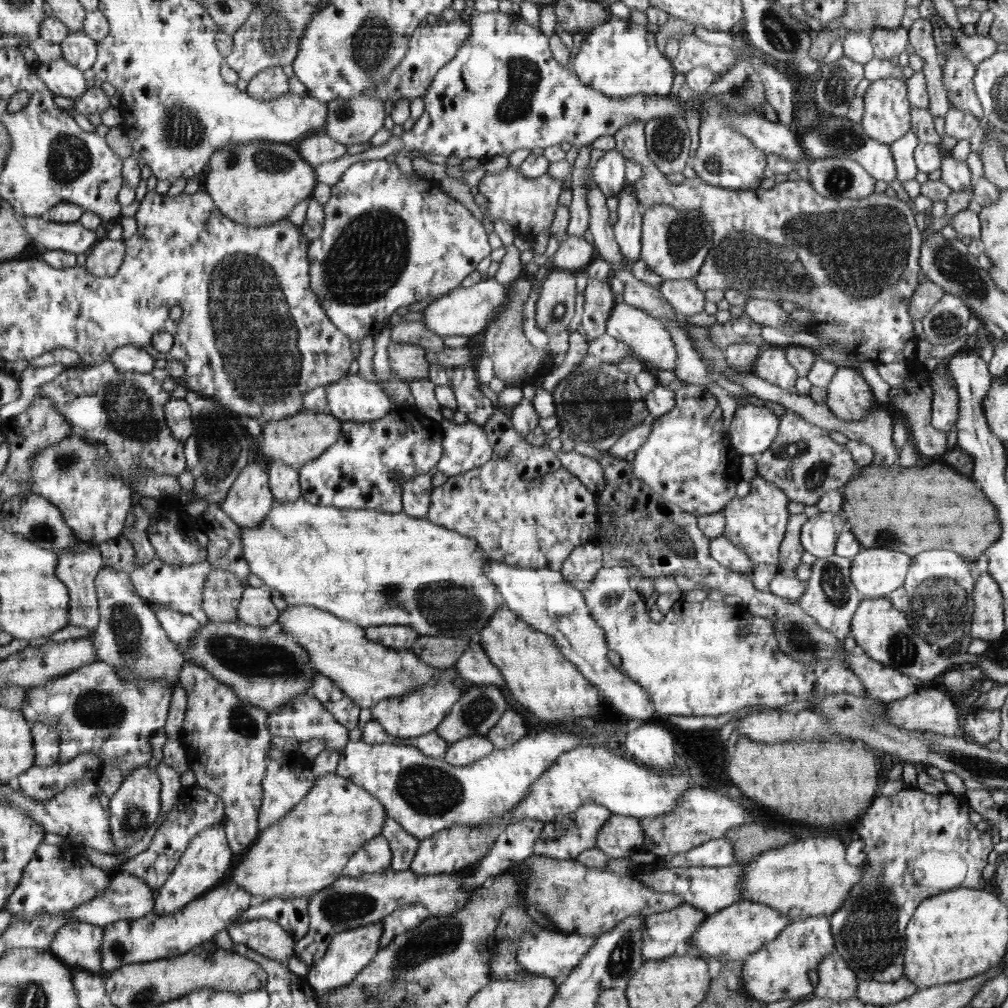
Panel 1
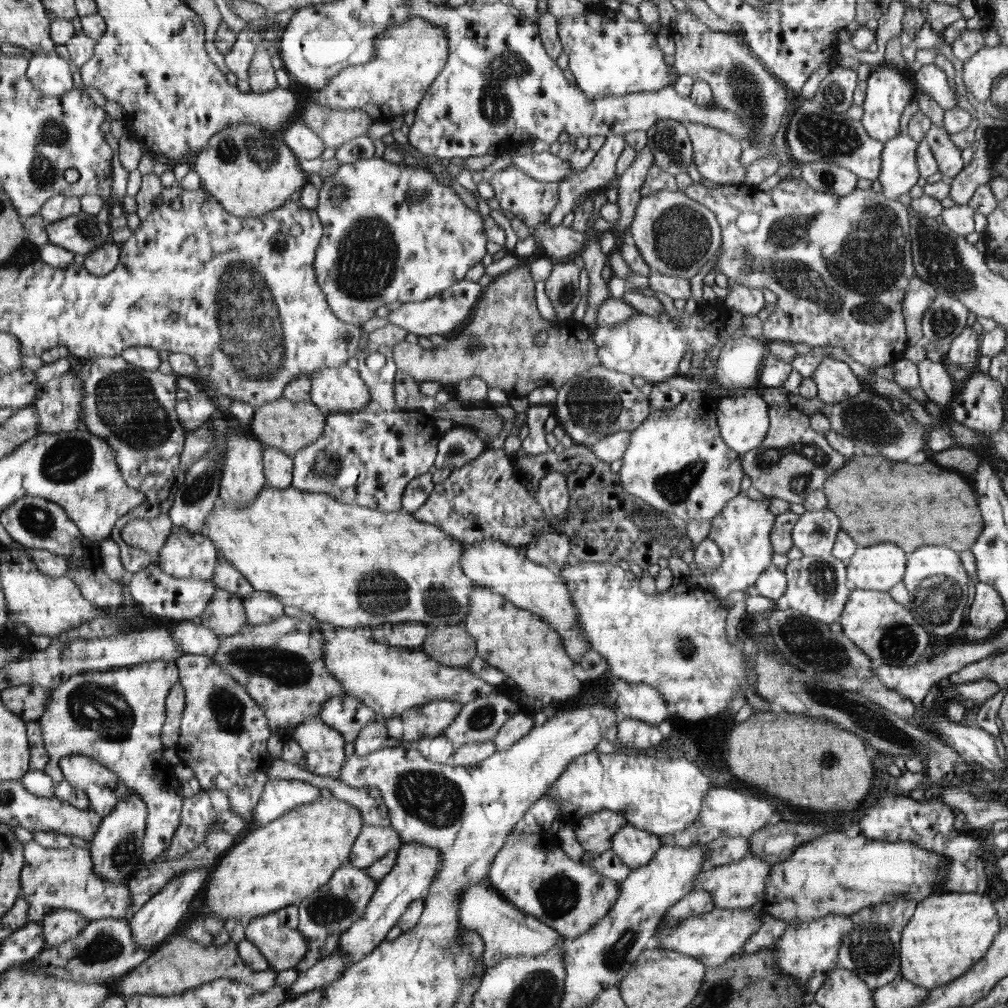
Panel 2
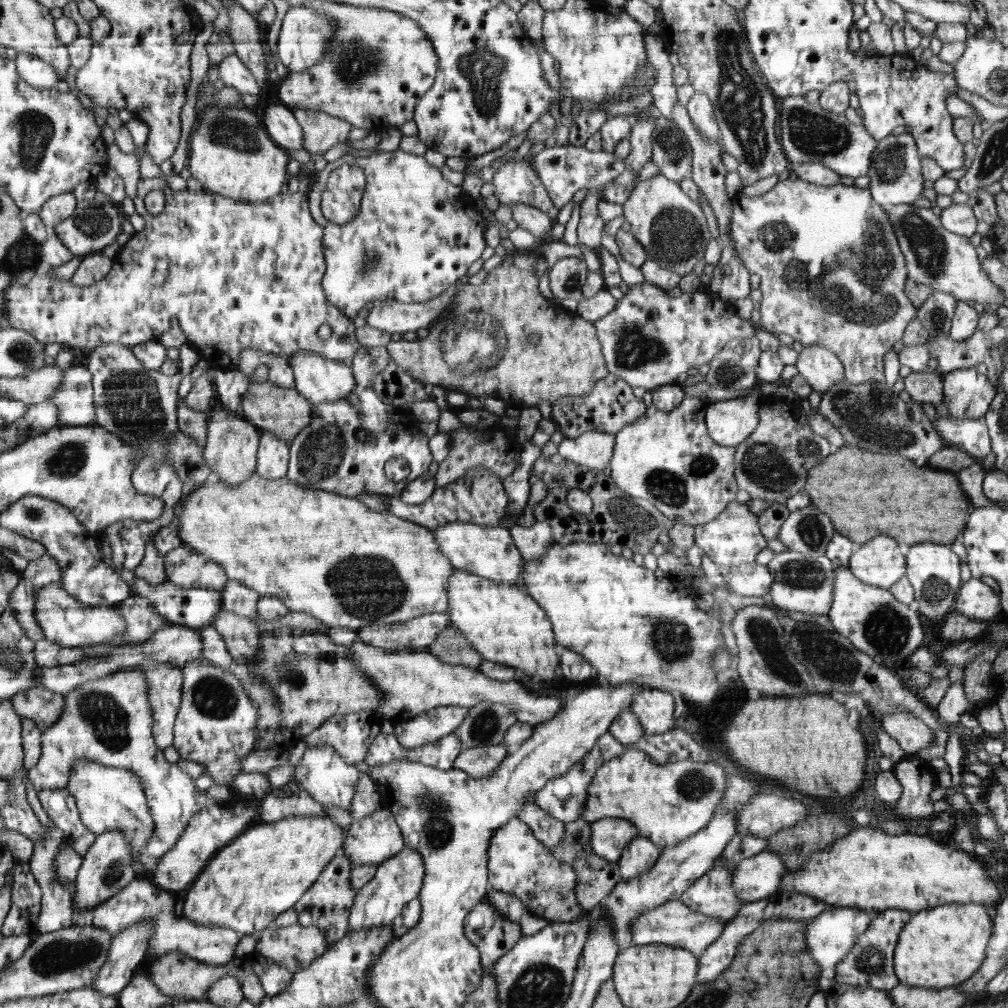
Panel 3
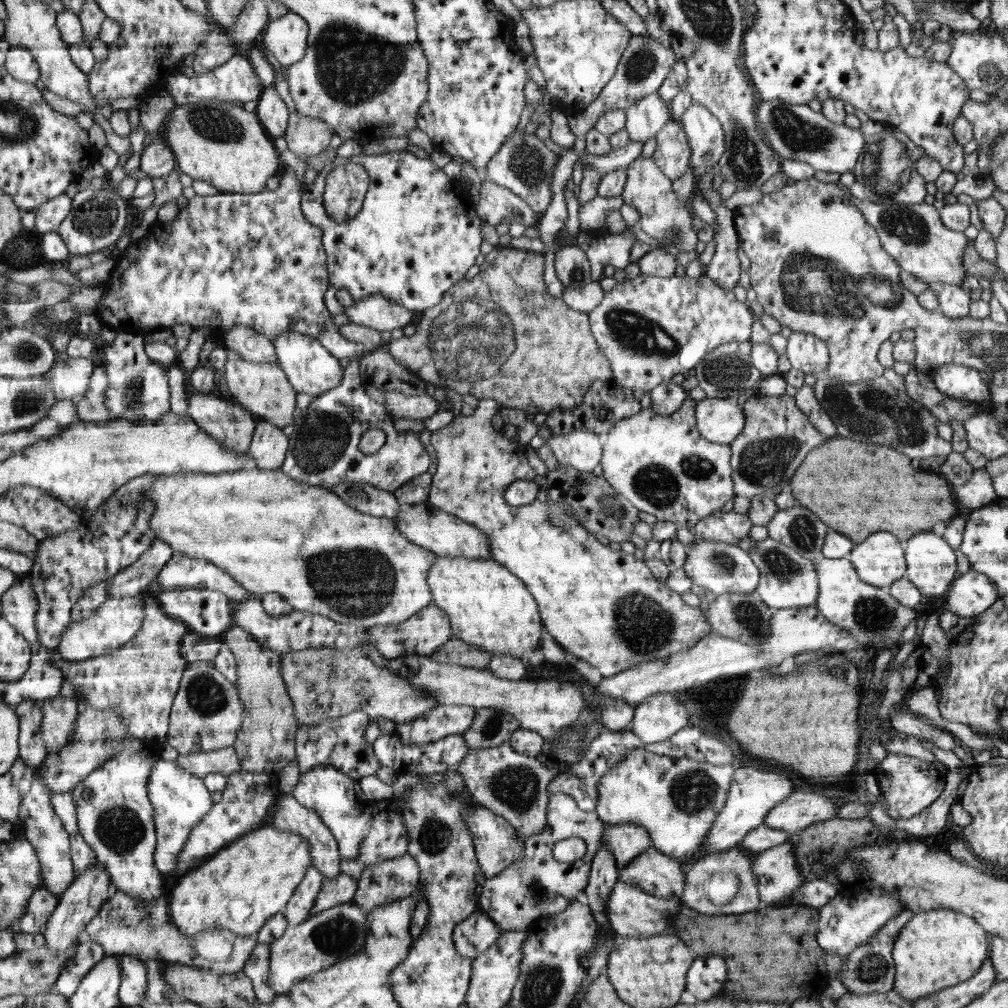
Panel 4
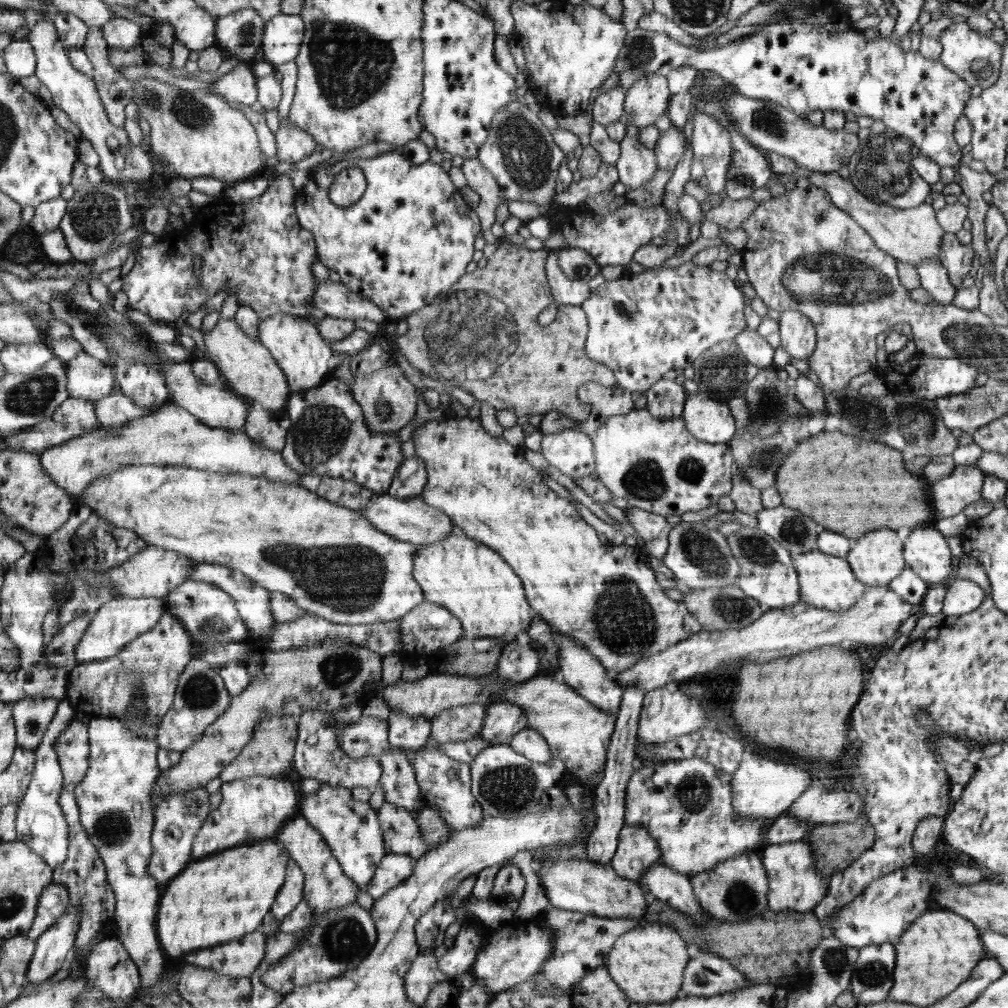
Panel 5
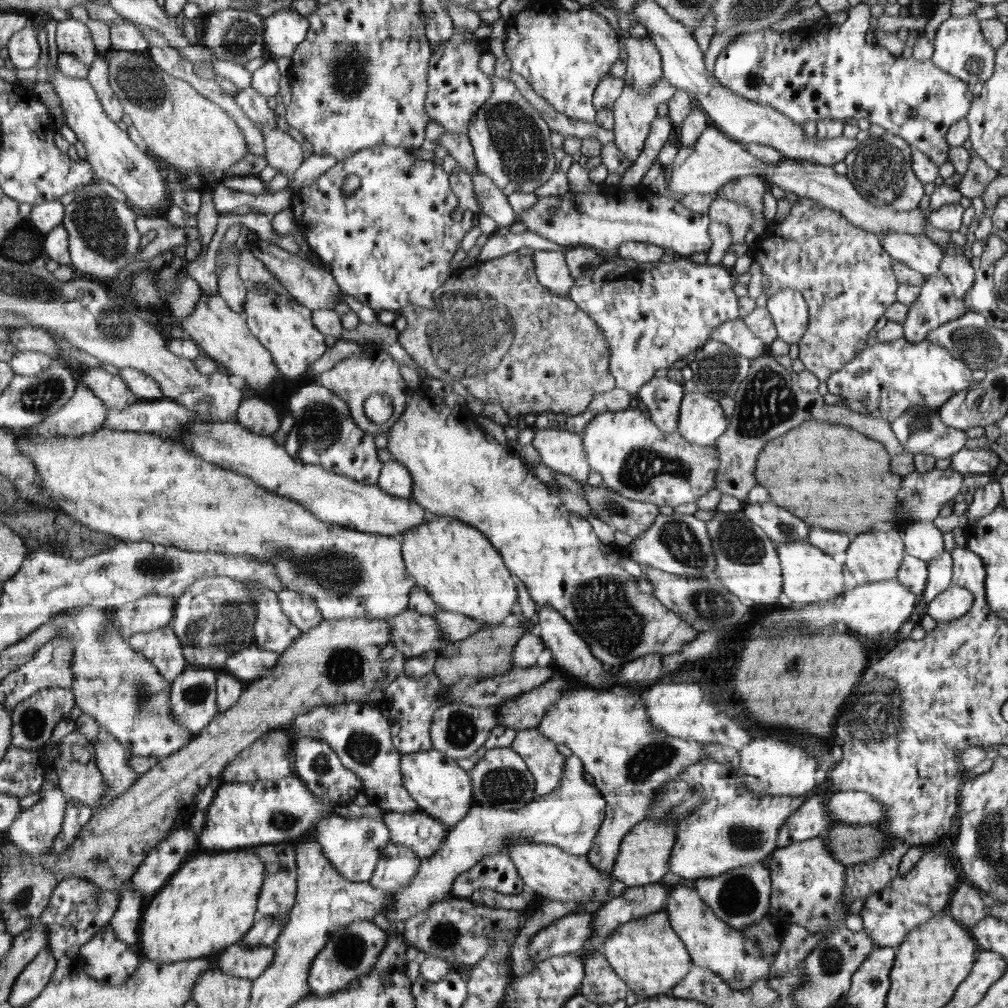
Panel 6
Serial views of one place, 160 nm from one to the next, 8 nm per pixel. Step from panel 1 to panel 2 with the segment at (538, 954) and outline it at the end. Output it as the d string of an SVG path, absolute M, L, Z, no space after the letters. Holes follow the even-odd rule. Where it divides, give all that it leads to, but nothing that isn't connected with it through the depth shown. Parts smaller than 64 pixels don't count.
M346 863L336 870L325 886L299 905L298 929L309 942L309 953L306 958L295 967L297 972L306 972L312 966L321 962L322 958L329 957L338 949L342 934L350 930L354 922L365 917L366 908L370 904L374 891L378 890L378 880L370 878L362 868L353 867ZM488 880L477 882L476 885L468 885L460 892L460 910L458 918L461 918L461 927L466 931L474 931L480 935L485 946L482 955L482 963L486 968L496 966L502 958L514 958L514 956L538 956L548 952L550 948L564 950L562 935L550 926L538 921L534 916L525 914L514 907L496 891Z

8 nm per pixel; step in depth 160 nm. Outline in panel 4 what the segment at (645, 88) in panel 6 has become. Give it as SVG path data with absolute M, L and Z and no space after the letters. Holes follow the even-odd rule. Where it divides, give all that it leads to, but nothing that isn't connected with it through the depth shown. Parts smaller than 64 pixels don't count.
M658 92L639 98L625 110L625 115L625 129L629 137L642 144L648 138L656 136L659 130L672 120L669 105Z

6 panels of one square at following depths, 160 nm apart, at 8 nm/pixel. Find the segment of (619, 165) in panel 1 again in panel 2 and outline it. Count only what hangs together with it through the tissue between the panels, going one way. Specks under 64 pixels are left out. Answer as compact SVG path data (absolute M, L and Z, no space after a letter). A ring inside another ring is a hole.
M623 134L605 137L602 148L598 150L592 162L583 171L573 171L561 183L560 204L550 214L547 223L560 225L564 217L575 208L575 202L585 192L596 192L607 187L607 184L618 178L617 162L626 147Z

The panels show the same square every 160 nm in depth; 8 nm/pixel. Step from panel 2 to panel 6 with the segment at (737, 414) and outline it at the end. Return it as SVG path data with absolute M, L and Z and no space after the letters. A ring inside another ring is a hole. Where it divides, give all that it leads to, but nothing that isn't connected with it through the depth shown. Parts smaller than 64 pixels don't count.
M684 391L677 430L686 441L699 446L715 445L728 430L729 418L722 411L718 397L700 392Z

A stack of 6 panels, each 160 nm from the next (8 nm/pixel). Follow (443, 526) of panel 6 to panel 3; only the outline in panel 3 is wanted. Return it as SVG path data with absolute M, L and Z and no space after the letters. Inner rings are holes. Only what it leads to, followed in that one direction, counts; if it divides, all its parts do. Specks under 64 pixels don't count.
M455 568L453 573L449 576L447 590L449 595L449 609L447 610L447 613L452 619L450 625L454 628L457 628L461 632L461 635L472 643L474 650L477 650L481 654L483 660L497 662L503 664L504 666L509 666L515 669L520 668L520 670L524 670L525 674L528 676L532 676L532 674L538 674L541 680L547 682L550 682L556 678L556 675L558 674L558 653L555 649L556 635L553 633L553 623L549 621L549 617L545 613L545 609L538 602L536 602L536 600L534 600L531 595L521 591L516 585L499 583L498 581L494 581L489 578L482 578L478 575L470 574L468 571Z

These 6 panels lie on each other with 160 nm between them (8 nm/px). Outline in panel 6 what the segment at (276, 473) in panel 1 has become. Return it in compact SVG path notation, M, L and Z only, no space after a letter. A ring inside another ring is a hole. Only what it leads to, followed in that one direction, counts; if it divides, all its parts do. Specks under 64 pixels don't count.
M247 393L241 400L241 408L237 412L235 421L254 434L269 437L273 437L280 426L276 410L264 400L254 398L252 393Z

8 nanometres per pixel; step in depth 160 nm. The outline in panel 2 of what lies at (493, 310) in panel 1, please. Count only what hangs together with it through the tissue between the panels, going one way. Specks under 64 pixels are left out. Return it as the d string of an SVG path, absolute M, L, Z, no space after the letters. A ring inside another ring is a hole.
M462 279L432 298L427 298L422 302L401 304L399 308L390 311L387 319L390 325L399 326L407 330L407 332L412 332L419 336L429 337L431 334L445 336L450 334L450 332L458 333L462 326L469 321L474 305L478 302L483 290L484 287L479 285L478 282Z

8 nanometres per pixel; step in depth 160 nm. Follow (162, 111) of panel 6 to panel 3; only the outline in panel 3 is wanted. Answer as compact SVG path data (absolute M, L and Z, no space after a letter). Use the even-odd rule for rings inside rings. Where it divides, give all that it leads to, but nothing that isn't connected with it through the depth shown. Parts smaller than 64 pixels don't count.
M212 106L202 111L196 120L195 127L189 138L188 161L191 176L203 184L206 192L226 195L228 198L249 203L266 203L276 196L286 178L288 156L282 148L274 146L270 136L266 134L260 120L246 112L245 107Z

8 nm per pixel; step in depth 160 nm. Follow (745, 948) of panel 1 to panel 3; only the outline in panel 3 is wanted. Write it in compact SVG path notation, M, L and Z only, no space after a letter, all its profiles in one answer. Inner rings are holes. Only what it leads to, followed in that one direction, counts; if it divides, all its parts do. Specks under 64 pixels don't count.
M670 900L662 906L658 906L656 910L650 910L648 914L644 912L640 918L630 922L630 931L634 935L634 945L668 945L677 946L676 948L684 948L690 950L694 954L704 954L704 950L708 950L709 944L717 941L720 934L724 934L728 921L718 919L717 917L708 917L692 911L682 904L681 900Z

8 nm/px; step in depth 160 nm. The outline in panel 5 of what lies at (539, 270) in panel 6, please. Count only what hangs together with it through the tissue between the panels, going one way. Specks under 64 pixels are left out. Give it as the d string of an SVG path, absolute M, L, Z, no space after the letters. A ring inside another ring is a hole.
M549 250L545 271L549 285L552 287L553 297L559 304L581 306L590 296L592 290L581 280L569 279L559 265L558 250Z

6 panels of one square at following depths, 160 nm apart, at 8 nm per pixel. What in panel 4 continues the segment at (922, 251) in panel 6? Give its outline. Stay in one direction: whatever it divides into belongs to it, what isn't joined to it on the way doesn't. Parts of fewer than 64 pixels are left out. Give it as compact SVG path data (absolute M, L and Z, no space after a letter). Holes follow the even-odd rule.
M930 283L929 288L937 294L939 310L950 318L967 317L971 303L970 295L960 285Z

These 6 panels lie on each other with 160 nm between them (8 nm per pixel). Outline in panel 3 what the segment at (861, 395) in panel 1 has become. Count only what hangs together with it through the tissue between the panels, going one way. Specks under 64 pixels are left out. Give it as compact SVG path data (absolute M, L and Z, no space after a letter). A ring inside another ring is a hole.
M806 345L798 353L795 365L806 382L818 392L824 392L835 382L844 380L840 359L822 345Z

